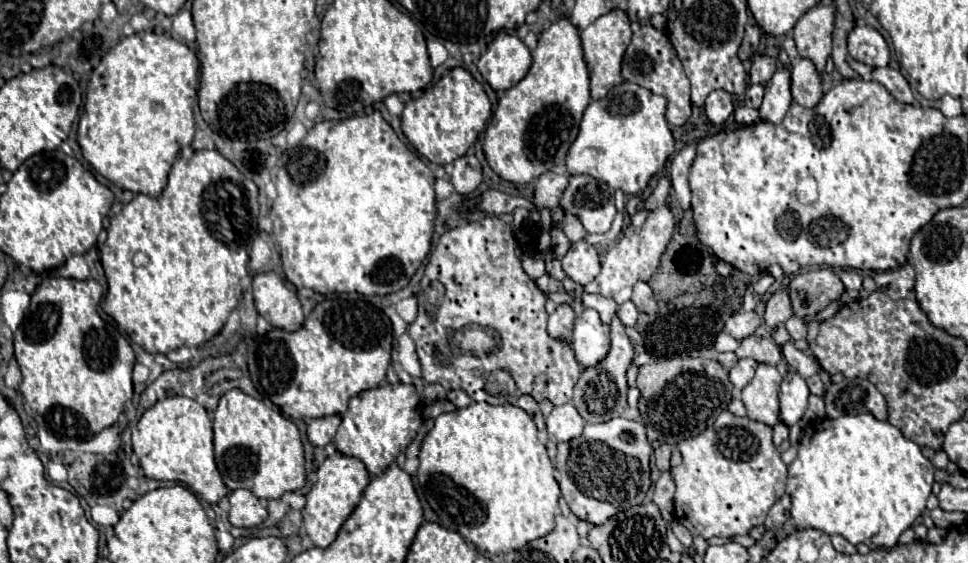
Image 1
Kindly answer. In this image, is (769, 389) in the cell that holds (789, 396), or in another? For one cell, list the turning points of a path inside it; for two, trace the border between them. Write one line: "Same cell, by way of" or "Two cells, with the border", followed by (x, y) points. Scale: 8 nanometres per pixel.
Two cells, with the border (782, 422), (780, 417), (779, 392), (783, 372)

